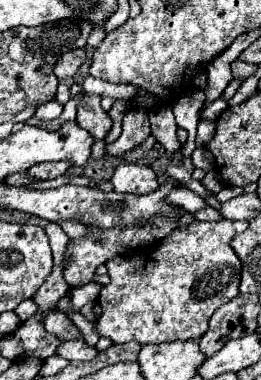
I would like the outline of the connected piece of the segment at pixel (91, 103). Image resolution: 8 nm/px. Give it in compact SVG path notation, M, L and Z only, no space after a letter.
M84 93L82 101L78 105L76 123L96 137L96 143L92 147L92 157L102 157L106 153L104 151L104 137L108 135L112 121L110 121L108 113L100 107L100 95Z

